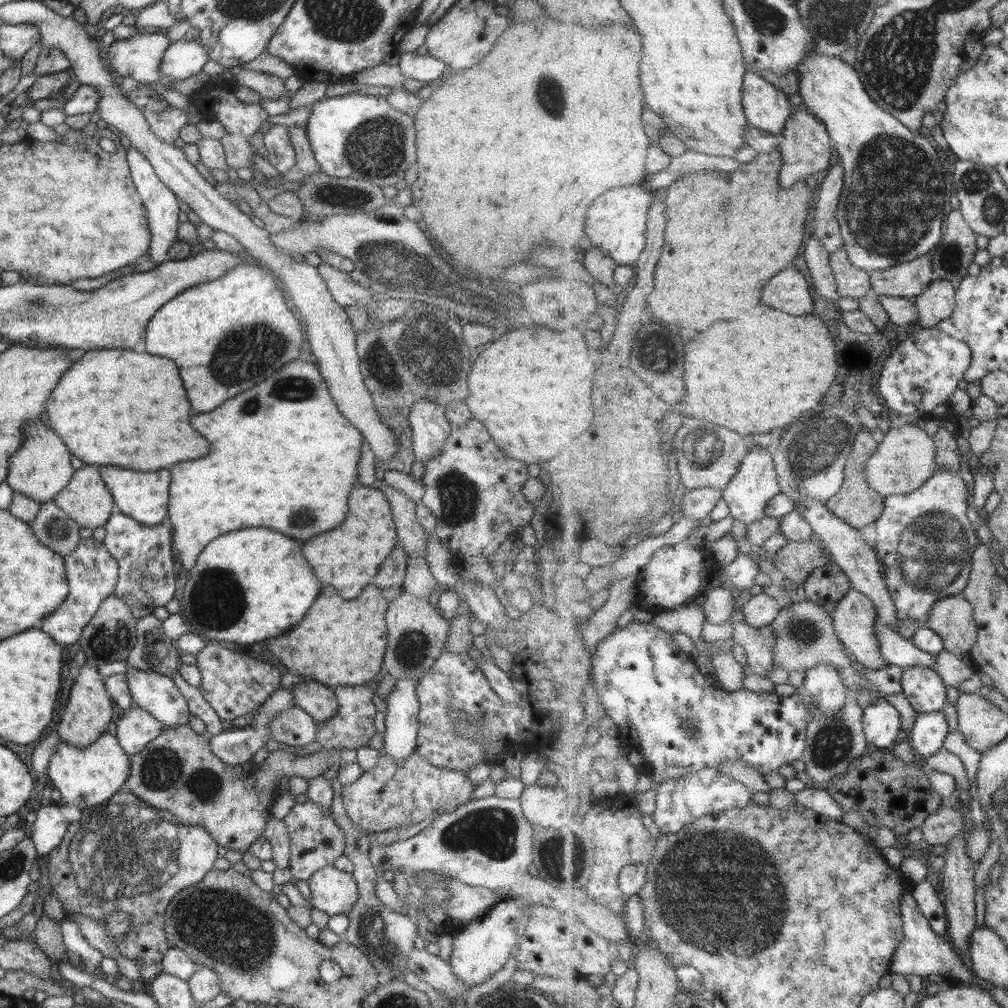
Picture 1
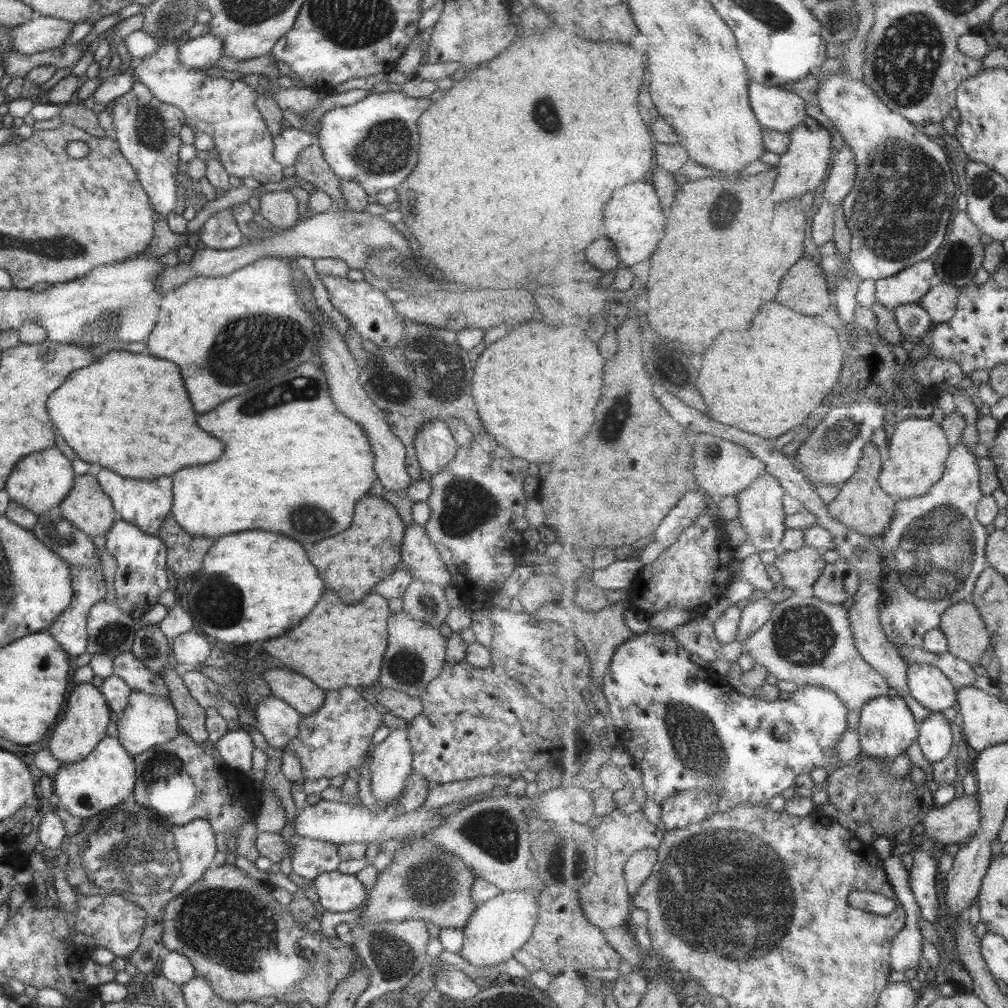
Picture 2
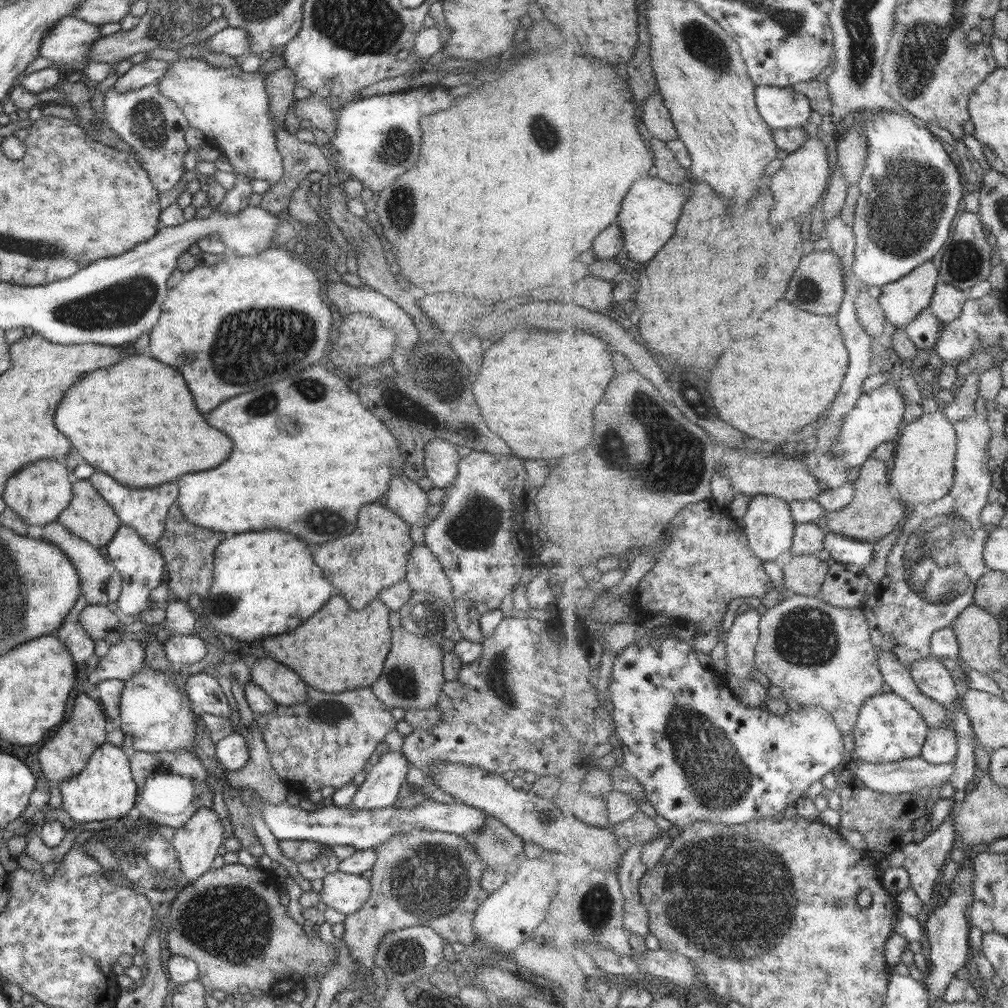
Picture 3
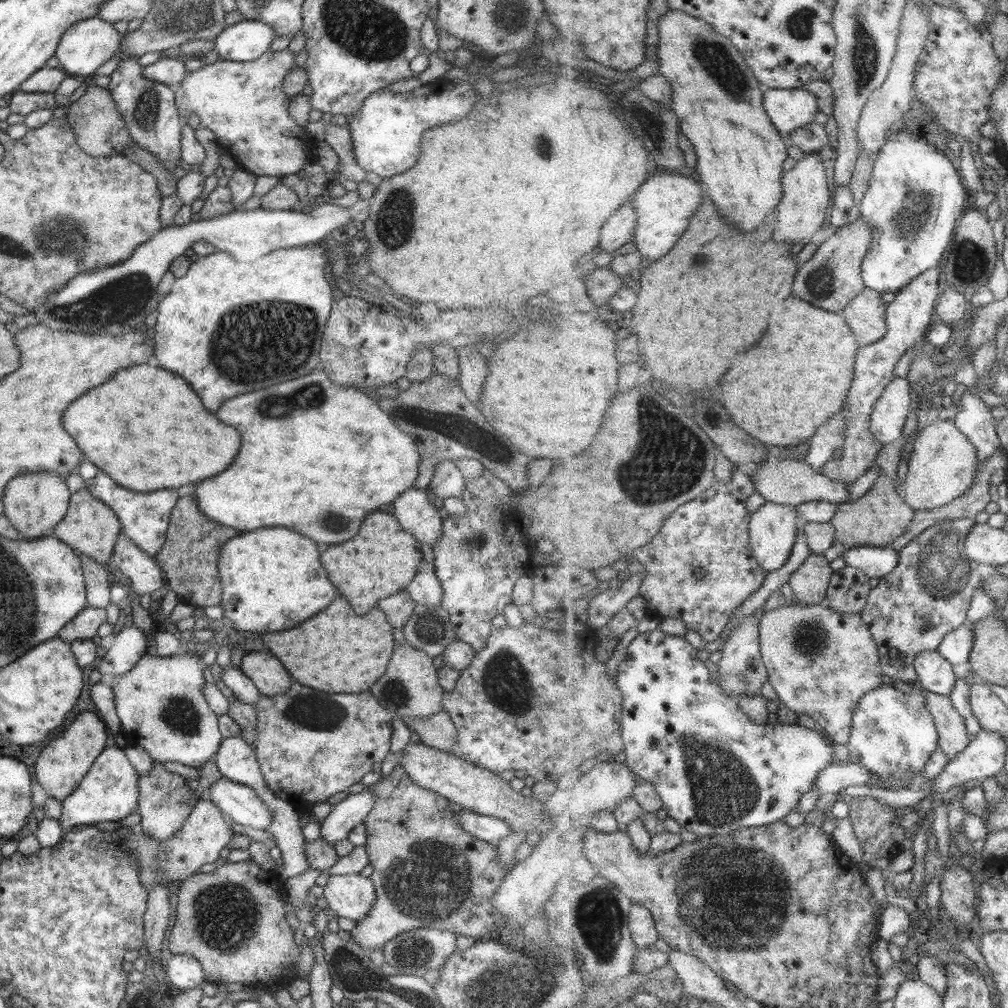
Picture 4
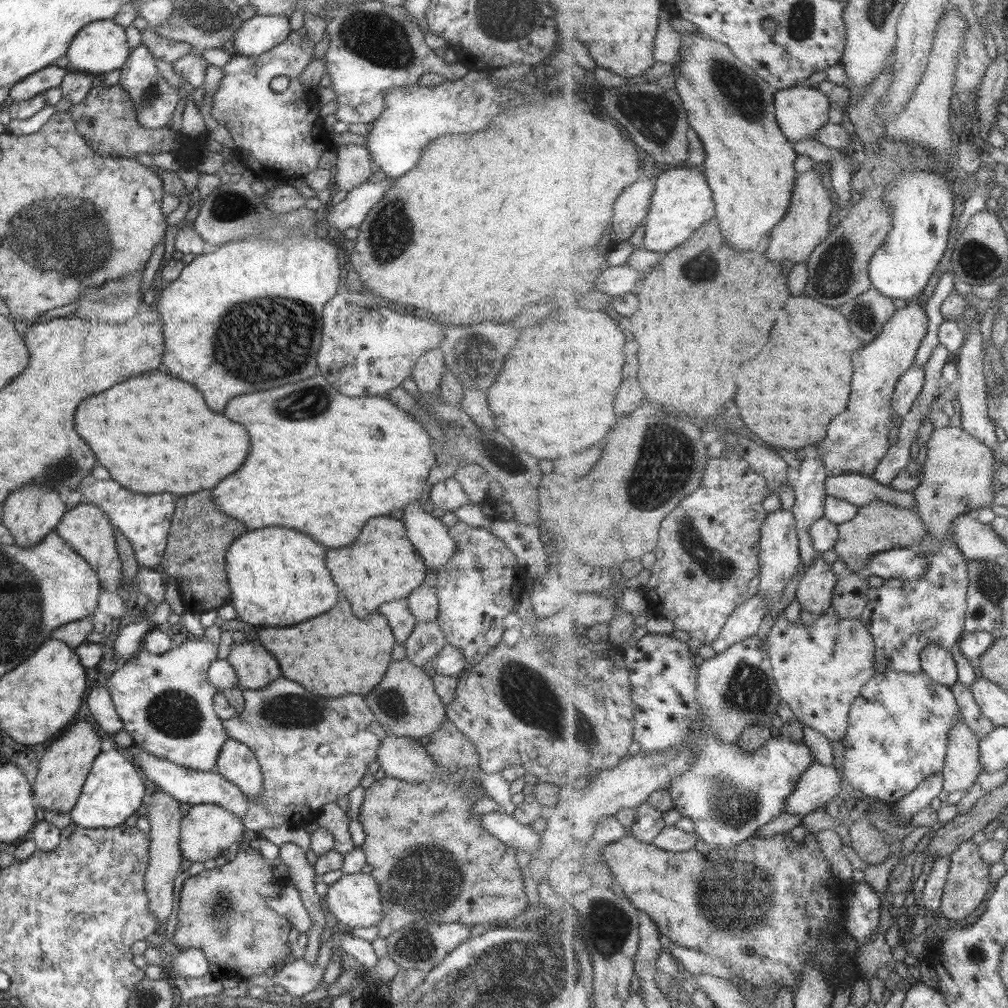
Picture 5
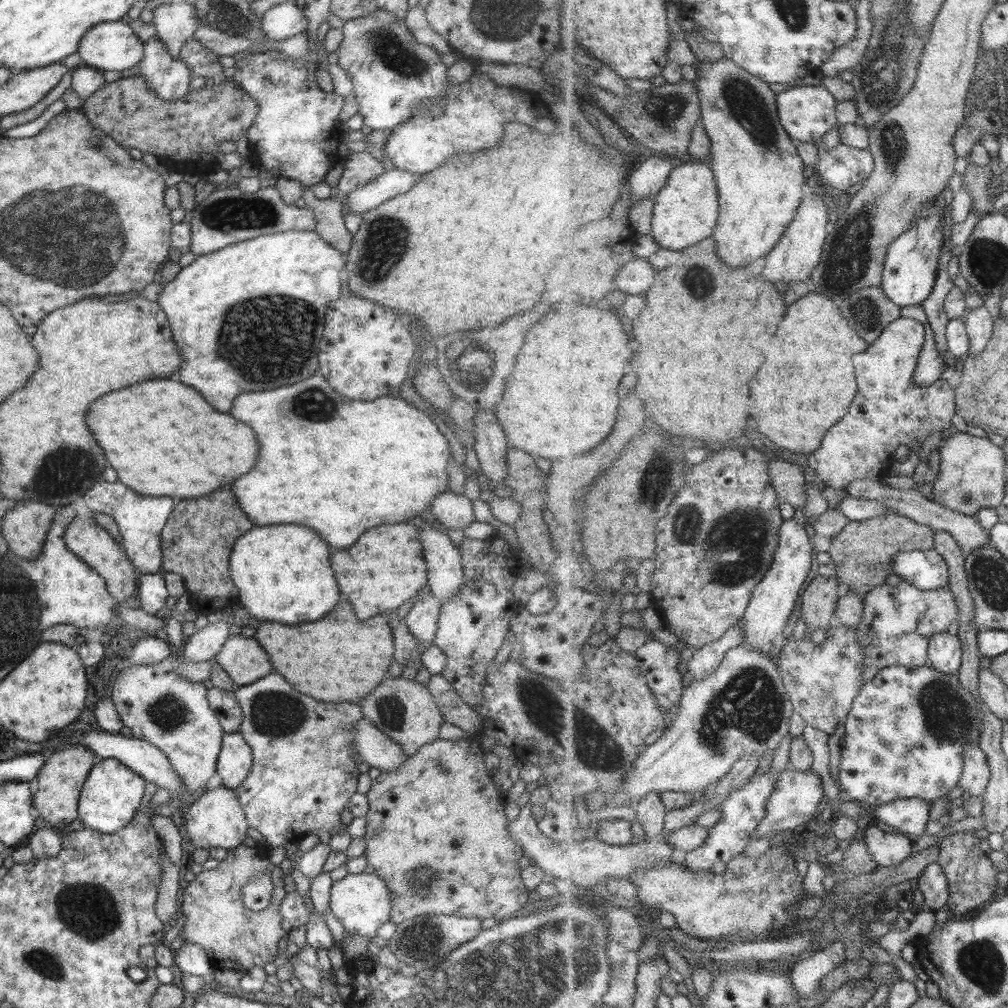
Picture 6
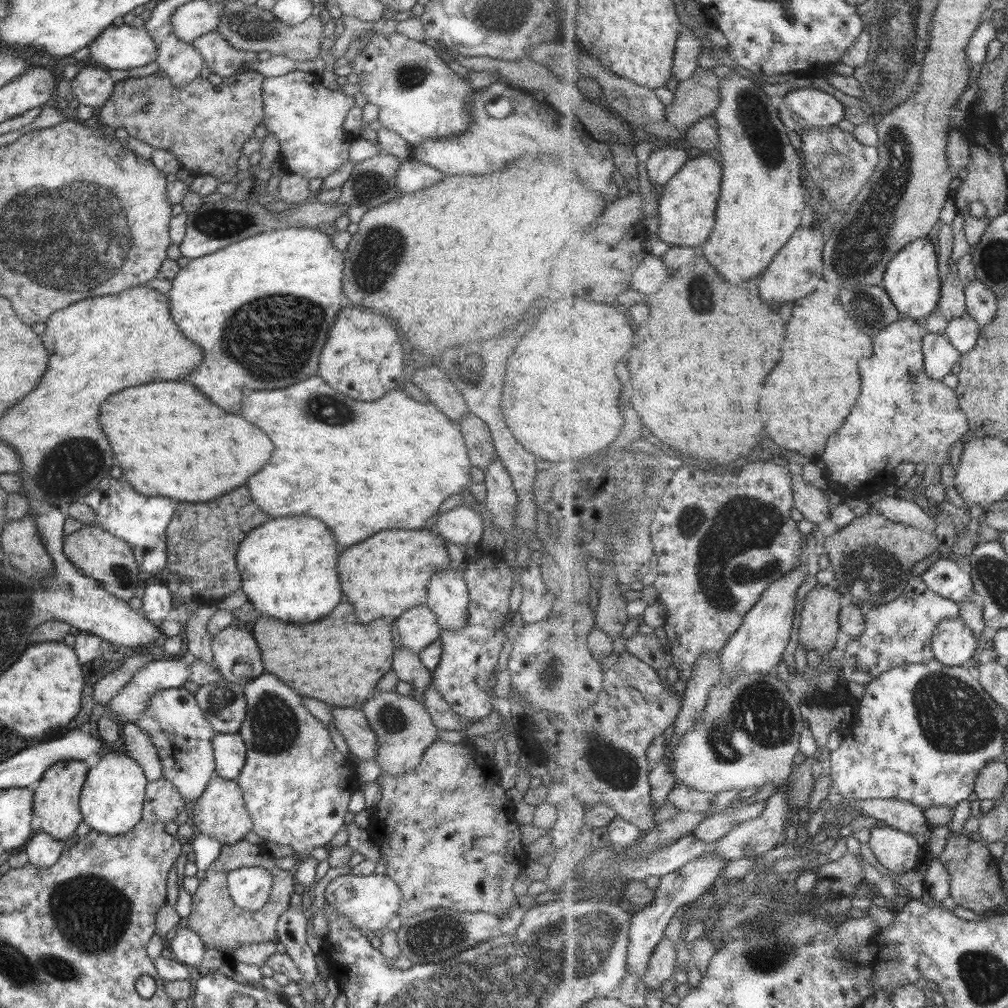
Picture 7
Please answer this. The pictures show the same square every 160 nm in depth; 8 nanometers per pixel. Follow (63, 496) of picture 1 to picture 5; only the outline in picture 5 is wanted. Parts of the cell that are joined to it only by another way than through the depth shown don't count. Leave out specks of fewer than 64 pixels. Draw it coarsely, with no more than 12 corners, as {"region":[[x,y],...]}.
{"region":[[83,500],[53,530],[117,592],[121,563],[113,526]]}

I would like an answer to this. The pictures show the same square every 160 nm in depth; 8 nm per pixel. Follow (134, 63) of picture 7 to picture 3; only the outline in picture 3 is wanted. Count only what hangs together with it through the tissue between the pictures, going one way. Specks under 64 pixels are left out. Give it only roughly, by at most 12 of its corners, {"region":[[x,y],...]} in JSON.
{"region":[[62,16],[40,38],[39,58],[82,70],[95,24]]}

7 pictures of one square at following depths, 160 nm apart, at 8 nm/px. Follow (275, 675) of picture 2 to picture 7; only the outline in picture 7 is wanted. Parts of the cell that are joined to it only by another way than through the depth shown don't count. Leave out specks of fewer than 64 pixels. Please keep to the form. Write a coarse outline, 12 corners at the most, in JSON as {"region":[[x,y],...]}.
{"region":[[241,626],[211,636],[220,677],[244,685],[263,674],[253,636]]}

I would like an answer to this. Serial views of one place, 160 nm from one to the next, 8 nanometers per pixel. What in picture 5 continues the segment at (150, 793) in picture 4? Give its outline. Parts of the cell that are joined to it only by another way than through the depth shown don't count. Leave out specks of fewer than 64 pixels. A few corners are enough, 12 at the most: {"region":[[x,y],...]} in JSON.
{"region":[[153,788],[148,861],[149,913],[163,924],[173,910],[181,855],[179,802]]}

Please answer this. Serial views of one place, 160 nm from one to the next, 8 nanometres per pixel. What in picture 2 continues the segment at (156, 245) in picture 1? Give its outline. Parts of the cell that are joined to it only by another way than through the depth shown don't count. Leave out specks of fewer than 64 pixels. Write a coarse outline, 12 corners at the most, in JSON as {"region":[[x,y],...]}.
{"region":[[136,81],[109,101],[113,138],[152,209],[177,204],[184,113]]}

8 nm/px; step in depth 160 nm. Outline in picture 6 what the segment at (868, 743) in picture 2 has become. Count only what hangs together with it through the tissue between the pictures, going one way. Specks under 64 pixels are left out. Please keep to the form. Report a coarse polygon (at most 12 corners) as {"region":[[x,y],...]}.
{"region":[[891,666],[846,720],[840,787],[873,808],[960,786],[982,706]]}

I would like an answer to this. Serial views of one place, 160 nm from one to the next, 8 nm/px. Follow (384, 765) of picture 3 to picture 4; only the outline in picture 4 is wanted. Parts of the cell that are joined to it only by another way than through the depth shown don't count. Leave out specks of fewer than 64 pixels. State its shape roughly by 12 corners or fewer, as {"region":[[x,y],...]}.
{"region":[[365,787],[335,805],[320,824],[319,840],[346,839],[373,807]]}

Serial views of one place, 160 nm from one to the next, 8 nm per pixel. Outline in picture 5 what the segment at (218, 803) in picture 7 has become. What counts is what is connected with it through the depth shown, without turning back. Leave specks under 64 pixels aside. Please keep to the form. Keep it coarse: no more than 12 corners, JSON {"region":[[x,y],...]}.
{"region":[[213,804],[182,816],[180,855],[189,862],[239,845],[242,819]]}

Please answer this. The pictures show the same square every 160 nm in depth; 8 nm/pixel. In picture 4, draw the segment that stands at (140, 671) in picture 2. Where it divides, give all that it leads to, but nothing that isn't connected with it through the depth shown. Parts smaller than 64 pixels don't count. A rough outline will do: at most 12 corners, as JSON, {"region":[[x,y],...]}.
{"region":[[123,627],[98,664],[97,676],[127,674],[145,655],[147,640]]}

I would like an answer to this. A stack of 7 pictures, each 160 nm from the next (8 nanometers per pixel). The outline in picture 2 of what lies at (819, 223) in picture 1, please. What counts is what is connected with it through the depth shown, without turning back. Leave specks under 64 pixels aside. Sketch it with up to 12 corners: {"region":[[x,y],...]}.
{"region":[[844,146],[835,157],[823,200],[835,209],[856,186],[855,153]]}

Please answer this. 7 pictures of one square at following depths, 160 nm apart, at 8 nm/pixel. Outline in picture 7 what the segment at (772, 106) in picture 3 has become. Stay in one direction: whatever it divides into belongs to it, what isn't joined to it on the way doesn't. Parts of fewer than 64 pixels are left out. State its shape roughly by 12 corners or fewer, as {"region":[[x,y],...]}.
{"region":[[788,90],[778,107],[791,132],[827,129],[846,106],[823,90]]}

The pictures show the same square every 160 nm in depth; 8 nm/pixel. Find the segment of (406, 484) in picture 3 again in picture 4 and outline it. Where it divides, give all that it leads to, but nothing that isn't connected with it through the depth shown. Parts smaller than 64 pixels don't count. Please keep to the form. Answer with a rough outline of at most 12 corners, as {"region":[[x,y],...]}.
{"region":[[408,488],[391,506],[401,528],[431,547],[442,519],[424,490]]}

